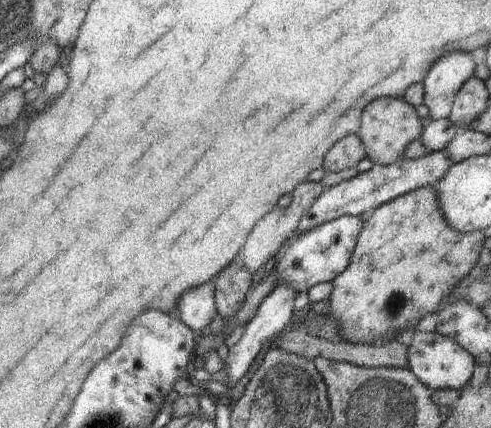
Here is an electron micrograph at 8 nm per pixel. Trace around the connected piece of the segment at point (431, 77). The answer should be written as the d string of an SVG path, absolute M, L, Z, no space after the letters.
M466 52L448 53L436 61L421 81L423 104L428 109L426 122L446 119L460 86L474 76L475 63Z

